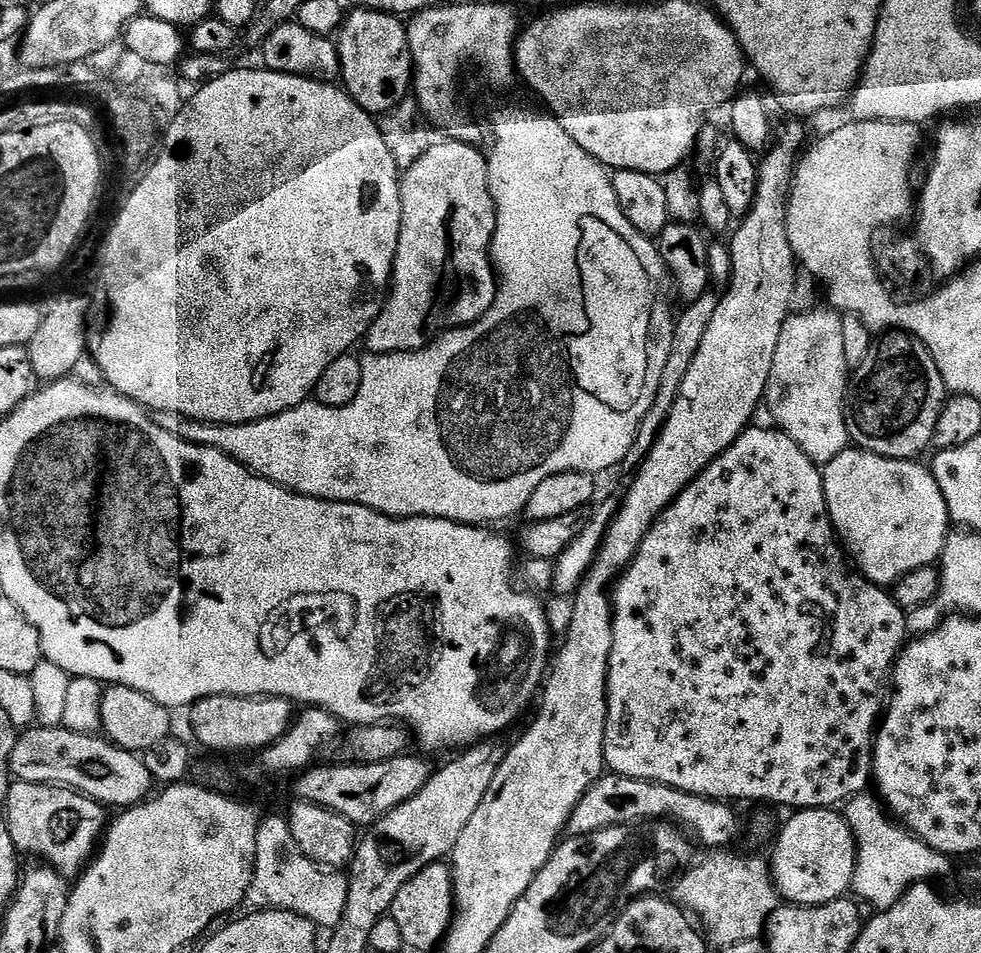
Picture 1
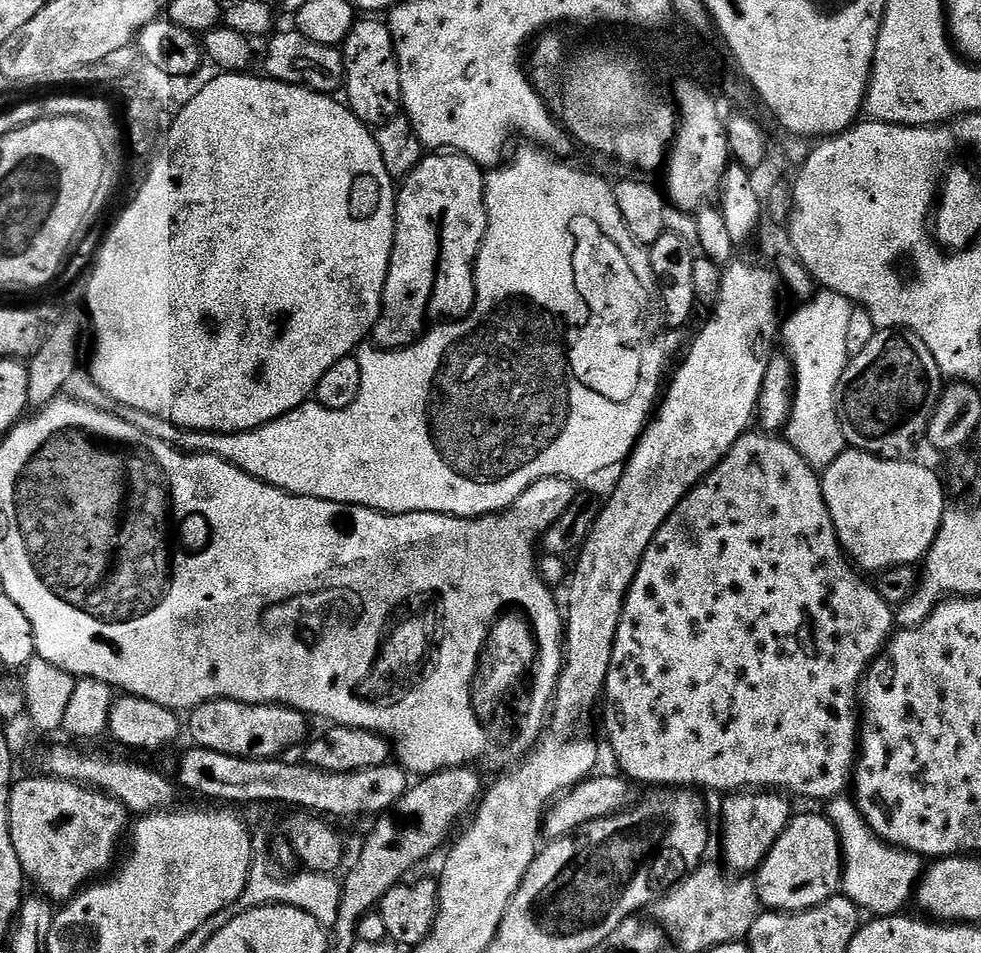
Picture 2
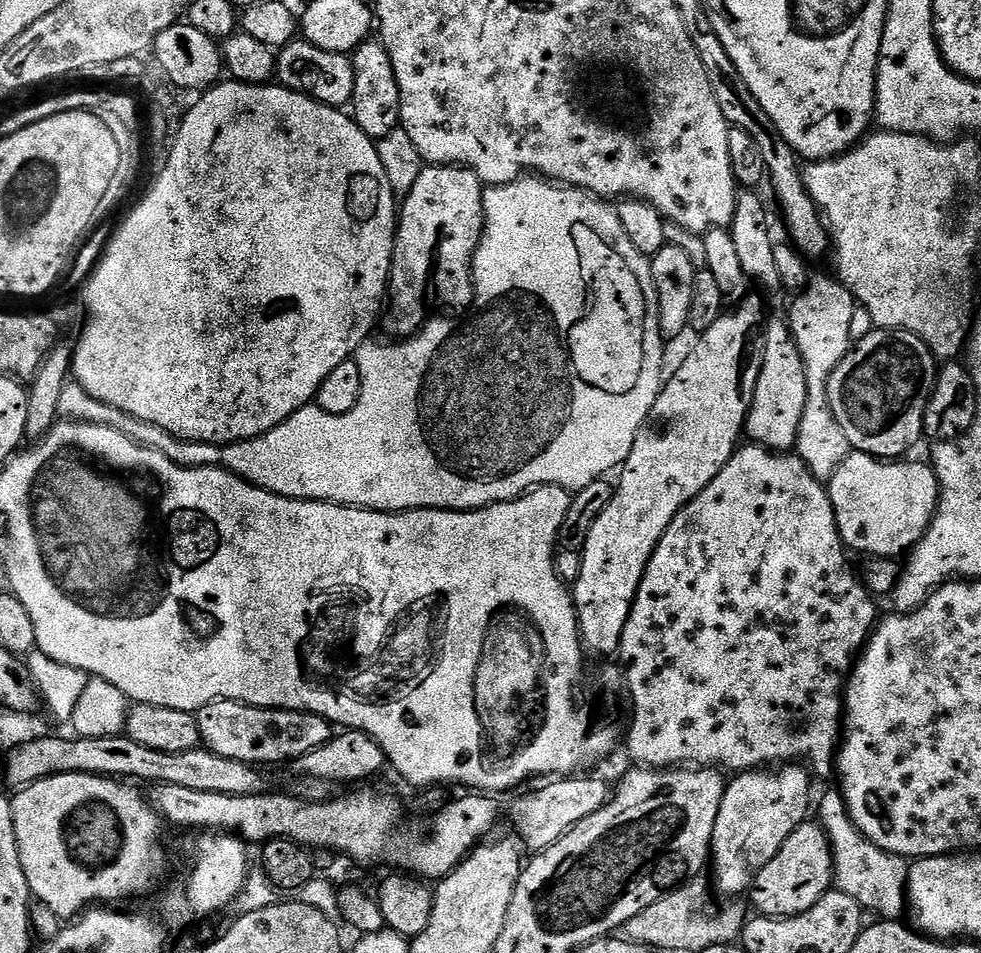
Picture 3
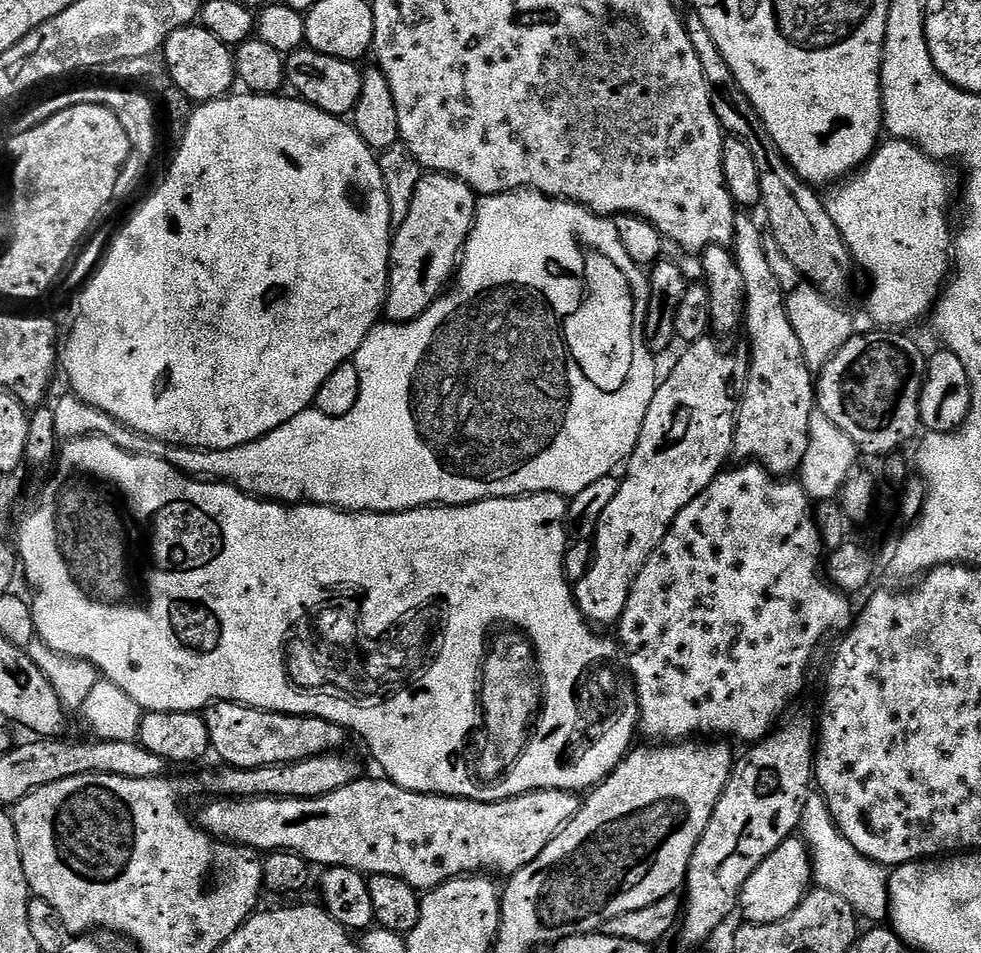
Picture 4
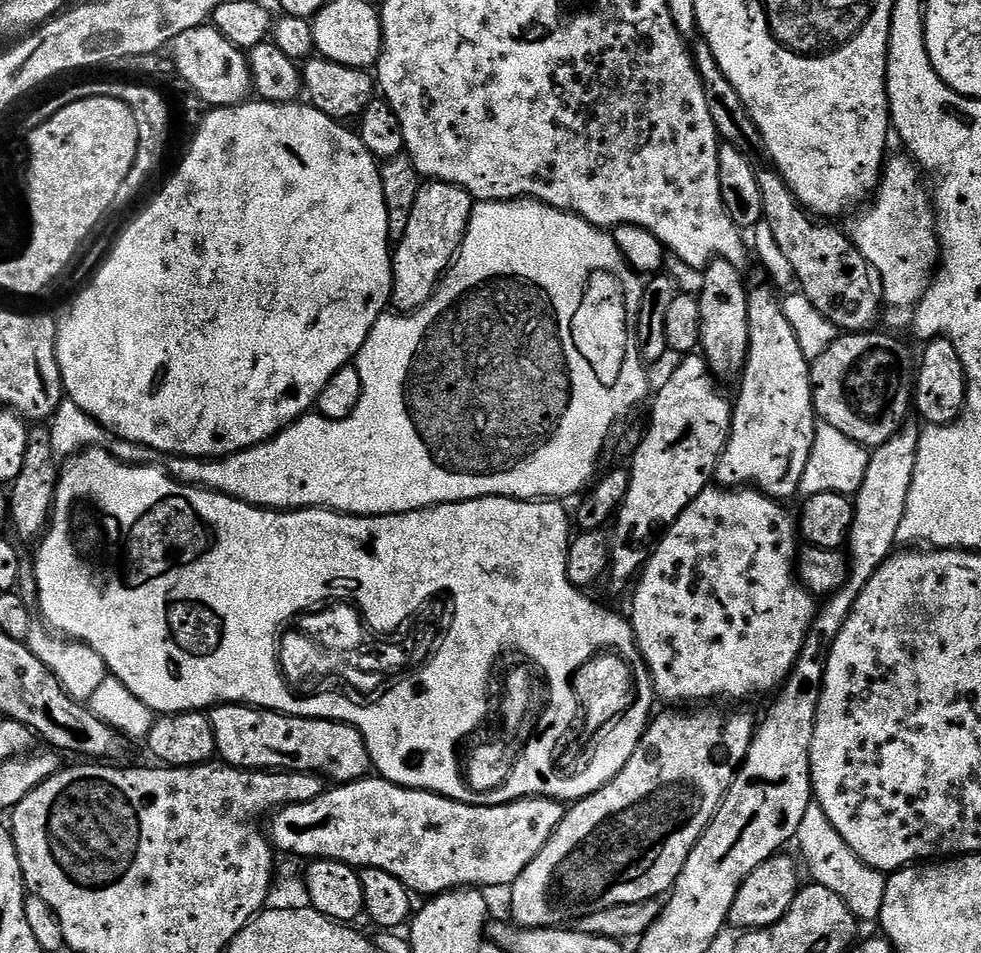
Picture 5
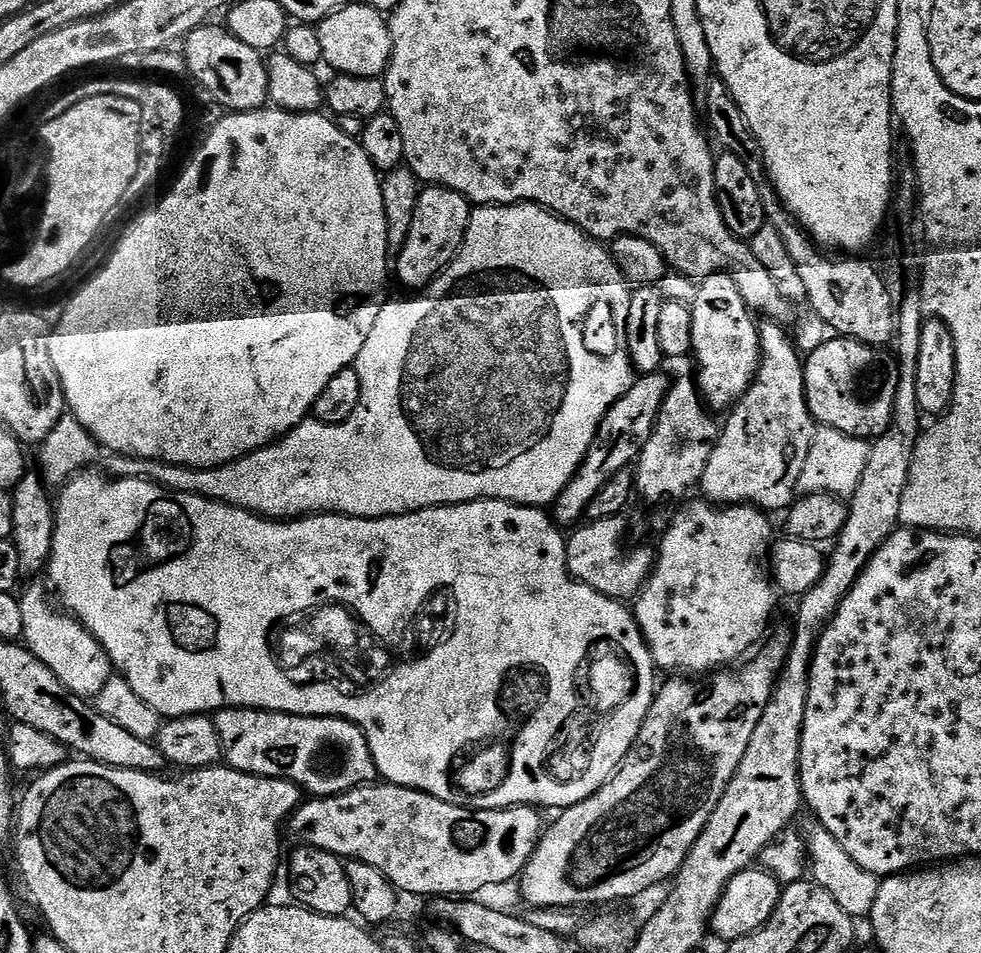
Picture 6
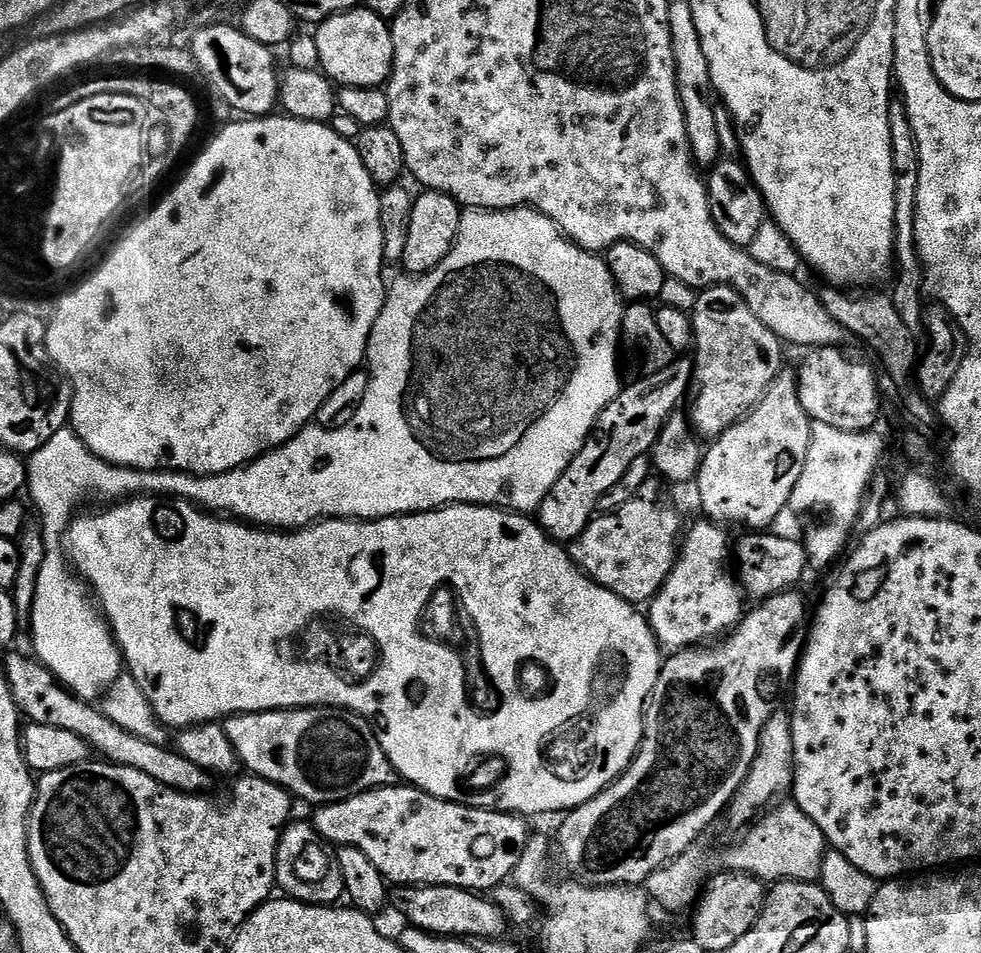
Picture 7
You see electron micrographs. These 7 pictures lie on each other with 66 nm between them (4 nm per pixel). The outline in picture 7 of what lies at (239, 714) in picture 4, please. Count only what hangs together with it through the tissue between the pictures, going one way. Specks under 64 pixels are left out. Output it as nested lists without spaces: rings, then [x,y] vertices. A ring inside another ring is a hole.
[[[294,708],[282,712],[246,712],[243,716],[227,717],[223,721],[222,726],[226,730],[226,738],[230,738],[230,746],[234,746],[234,750],[238,754],[241,765],[251,775],[261,776],[263,780],[269,780],[278,786],[282,786],[287,792],[291,792],[297,801],[305,800],[306,803],[312,804],[311,806],[323,806],[333,804],[334,802],[342,802],[346,798],[354,798],[358,794],[369,792],[375,788],[386,788],[395,785],[398,780],[396,771],[392,768],[392,763],[386,758],[386,754],[378,742],[375,728],[364,717],[343,708]]]

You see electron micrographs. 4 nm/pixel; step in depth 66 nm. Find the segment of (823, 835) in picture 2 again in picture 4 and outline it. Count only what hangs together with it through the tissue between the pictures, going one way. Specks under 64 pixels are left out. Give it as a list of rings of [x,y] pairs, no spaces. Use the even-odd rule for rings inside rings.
[[[790,838],[746,878],[746,886],[742,886],[740,891],[740,903],[738,905],[739,915],[744,915],[743,919],[749,924],[769,924],[778,922],[794,910],[803,902],[813,887],[812,858],[808,851],[808,845],[800,838]]]

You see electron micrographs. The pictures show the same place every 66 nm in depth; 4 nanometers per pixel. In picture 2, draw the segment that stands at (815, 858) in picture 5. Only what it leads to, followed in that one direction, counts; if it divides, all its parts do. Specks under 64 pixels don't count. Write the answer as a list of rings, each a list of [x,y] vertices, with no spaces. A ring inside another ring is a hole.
[[[845,794],[827,801],[826,815],[840,835],[844,856],[844,874],[841,889],[848,899],[876,918],[899,915],[921,879],[924,864],[915,852],[895,848],[885,843],[866,822],[855,799]]]

